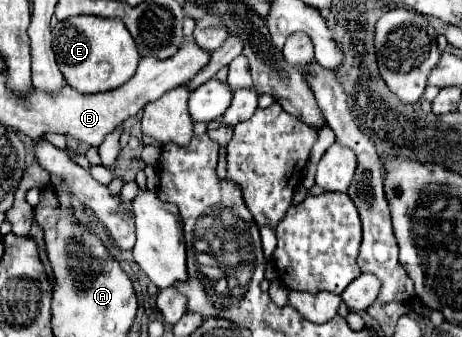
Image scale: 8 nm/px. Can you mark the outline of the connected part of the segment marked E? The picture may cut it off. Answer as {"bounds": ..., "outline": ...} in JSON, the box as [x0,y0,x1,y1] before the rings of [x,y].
{"bounds":[53,16,139,94],"outline":[[[75,16],[59,22],[53,30],[53,50],[57,64],[67,80],[77,92],[95,94],[119,88],[131,74],[135,74],[139,64],[139,52],[129,30],[119,22],[119,18],[99,18],[99,16]]]}

